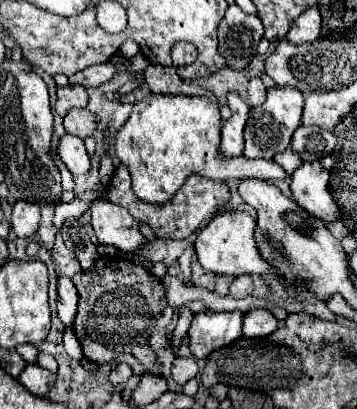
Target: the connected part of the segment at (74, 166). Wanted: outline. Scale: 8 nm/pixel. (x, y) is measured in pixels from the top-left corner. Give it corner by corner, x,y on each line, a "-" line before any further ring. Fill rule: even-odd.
65,135
59,143
59,155
63,159
63,163
67,165
67,169
73,173
73,175
83,175
91,169
91,163
89,163
89,155
85,151
85,145
79,137
73,137
73,135

